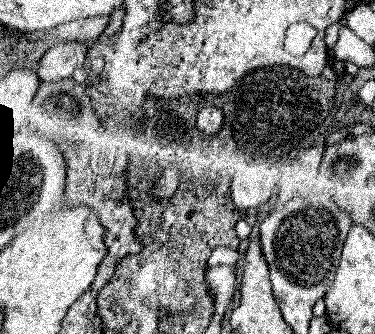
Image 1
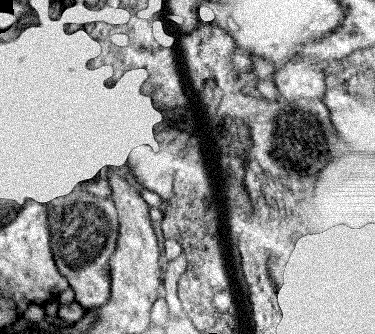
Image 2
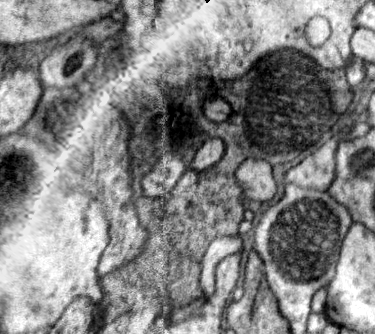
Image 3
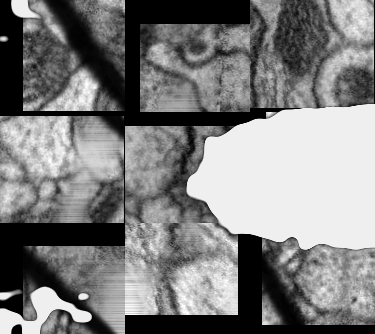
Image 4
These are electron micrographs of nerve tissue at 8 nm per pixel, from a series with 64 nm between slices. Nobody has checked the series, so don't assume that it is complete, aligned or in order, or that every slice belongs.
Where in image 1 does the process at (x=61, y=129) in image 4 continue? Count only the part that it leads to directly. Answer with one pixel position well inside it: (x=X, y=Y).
(x=374, y=282)

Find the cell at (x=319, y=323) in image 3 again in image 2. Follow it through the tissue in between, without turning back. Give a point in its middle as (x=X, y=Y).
(x=71, y=314)

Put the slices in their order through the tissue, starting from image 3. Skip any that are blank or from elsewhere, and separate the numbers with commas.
3, 1, 2, 4

